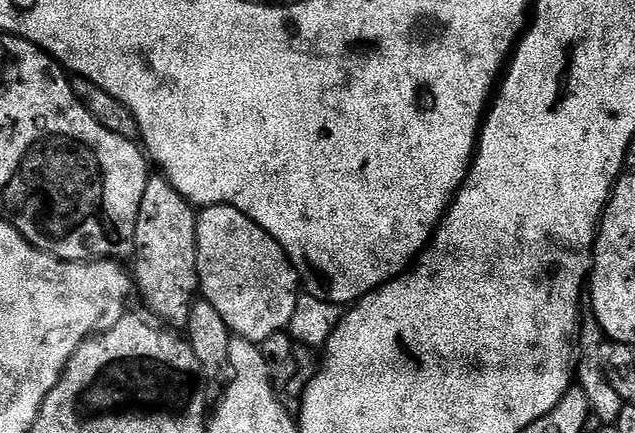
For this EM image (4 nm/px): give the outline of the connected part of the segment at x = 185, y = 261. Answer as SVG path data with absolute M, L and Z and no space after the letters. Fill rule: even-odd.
M162 175L148 176L135 228L133 285L151 308L150 316L167 327L186 326L199 293L197 209ZM160 317L160 318L159 318ZM179 325L179 326L175 326Z

